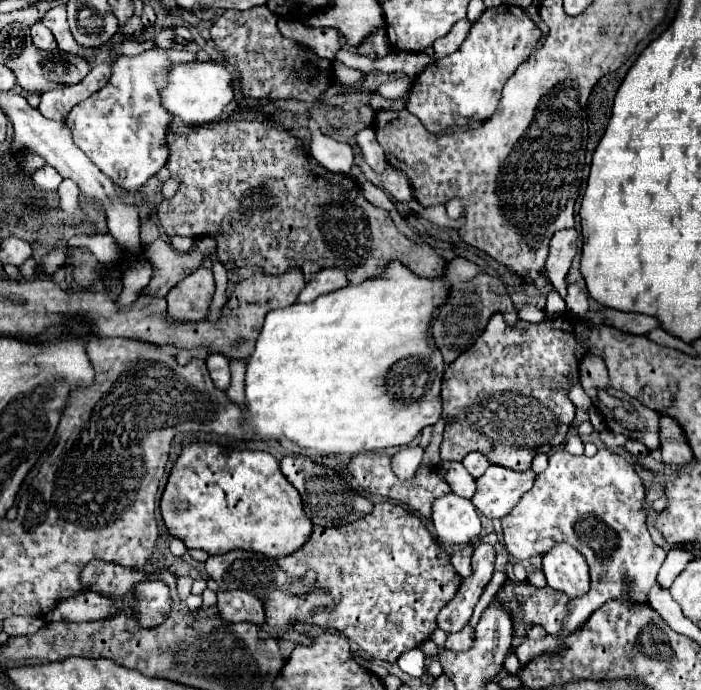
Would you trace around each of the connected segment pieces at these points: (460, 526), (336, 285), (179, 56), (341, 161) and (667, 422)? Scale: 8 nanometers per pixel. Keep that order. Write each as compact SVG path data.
M447 493L433 501L433 525L439 543L445 549L467 545L479 537L481 521L475 505L455 493Z
M329 267L329 269L321 269L307 285L305 289L301 291L299 295L299 303L311 303L315 301L319 295L325 295L325 293L331 293L331 291L337 291L337 289L343 289L347 285L347 277L341 269L335 269L335 267Z
M167 49L167 55L169 55L169 59L175 65L189 63L189 61L195 61L197 59L197 53L191 53L191 51L185 51L185 49Z
M309 119L309 131L311 131L311 143L309 143L309 153L323 165L325 169L333 173L343 173L347 175L353 167L353 149L351 145L339 143L333 137L325 135L319 127L317 121Z
M667 415L661 417L659 421L659 439L661 441L677 441L683 437L683 429L679 427L679 423Z

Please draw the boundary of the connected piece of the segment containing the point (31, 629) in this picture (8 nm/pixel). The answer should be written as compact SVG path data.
M9 617L7 621L3 621L3 631L11 637L15 635L29 635L41 629L45 621L41 617Z

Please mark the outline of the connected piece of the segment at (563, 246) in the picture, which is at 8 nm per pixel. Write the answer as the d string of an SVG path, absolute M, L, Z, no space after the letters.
M575 229L557 231L551 239L549 257L547 257L547 263L545 263L545 275L563 299L567 295L565 275L571 267L571 261L575 257L575 253L577 253L577 239L579 237L577 237Z

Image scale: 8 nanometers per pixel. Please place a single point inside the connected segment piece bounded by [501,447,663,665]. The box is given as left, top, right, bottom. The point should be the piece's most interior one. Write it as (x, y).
(597, 504)

